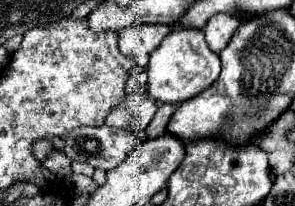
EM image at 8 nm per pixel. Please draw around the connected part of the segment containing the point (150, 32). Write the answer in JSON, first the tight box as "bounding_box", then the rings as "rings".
{"bounding_box":[118,26,170,66],"rings":[[[128,26],[118,32],[118,48],[124,56],[132,58],[138,66],[146,66],[150,52],[160,46],[162,38],[170,32],[170,26]]]}

